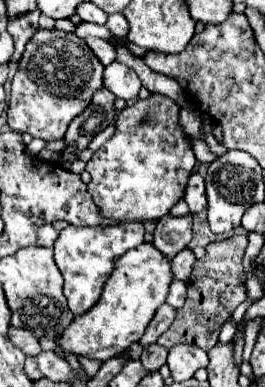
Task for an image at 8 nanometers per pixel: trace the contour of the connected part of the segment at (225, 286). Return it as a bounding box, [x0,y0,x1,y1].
[158,234,248,350]

